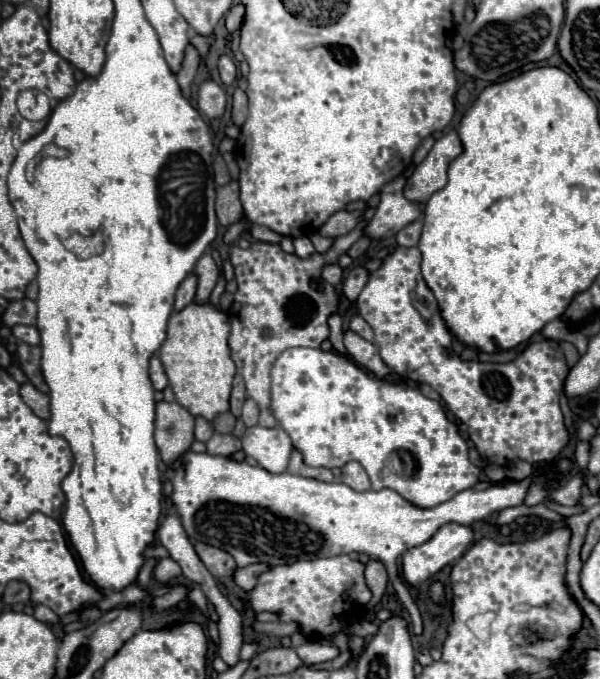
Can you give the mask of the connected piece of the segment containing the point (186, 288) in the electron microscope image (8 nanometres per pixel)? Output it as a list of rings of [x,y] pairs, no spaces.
[[[189,273],[175,293],[175,311],[189,305],[195,299],[195,291],[197,291],[197,275]]]

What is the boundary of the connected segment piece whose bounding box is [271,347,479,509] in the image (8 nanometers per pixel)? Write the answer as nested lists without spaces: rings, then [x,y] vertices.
[[[293,347],[293,349],[285,349],[273,363],[271,367],[271,409],[273,409],[273,415],[279,423],[279,427],[291,437],[293,441],[293,447],[303,455],[303,461],[309,465],[309,467],[327,467],[327,469],[333,469],[333,467],[343,467],[345,463],[349,461],[357,461],[363,465],[363,469],[367,471],[369,479],[371,479],[371,485],[373,489],[383,489],[383,487],[389,487],[389,489],[395,489],[401,497],[405,497],[407,501],[411,501],[413,505],[417,507],[423,507],[423,509],[429,509],[429,507],[435,507],[443,501],[449,501],[451,497],[455,497],[455,493],[463,491],[463,489],[469,489],[471,485],[475,485],[479,481],[479,469],[469,461],[469,447],[465,443],[465,439],[459,435],[459,429],[455,423],[451,423],[443,411],[443,407],[421,395],[417,389],[409,387],[407,383],[391,383],[387,379],[379,379],[379,377],[373,377],[371,373],[367,373],[363,367],[359,367],[357,363],[353,363],[347,355],[341,355],[341,353],[335,353],[335,351],[323,351],[323,349],[311,349],[311,347]]]

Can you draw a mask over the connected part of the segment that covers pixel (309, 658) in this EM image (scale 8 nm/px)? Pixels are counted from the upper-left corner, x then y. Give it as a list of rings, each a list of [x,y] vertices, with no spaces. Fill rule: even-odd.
[[[307,641],[299,647],[295,647],[295,653],[301,657],[303,663],[325,663],[339,655],[339,649],[333,645],[321,645],[315,641]]]

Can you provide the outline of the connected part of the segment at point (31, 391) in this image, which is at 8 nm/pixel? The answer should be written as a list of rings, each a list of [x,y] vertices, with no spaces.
[[[31,383],[21,385],[21,397],[23,401],[33,409],[33,413],[41,419],[49,419],[49,397],[41,391],[37,391]]]

